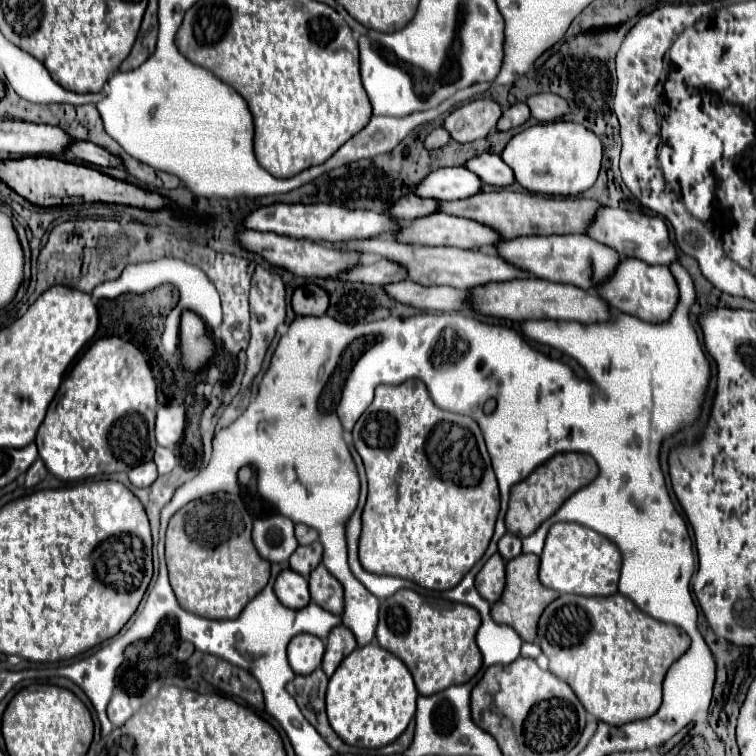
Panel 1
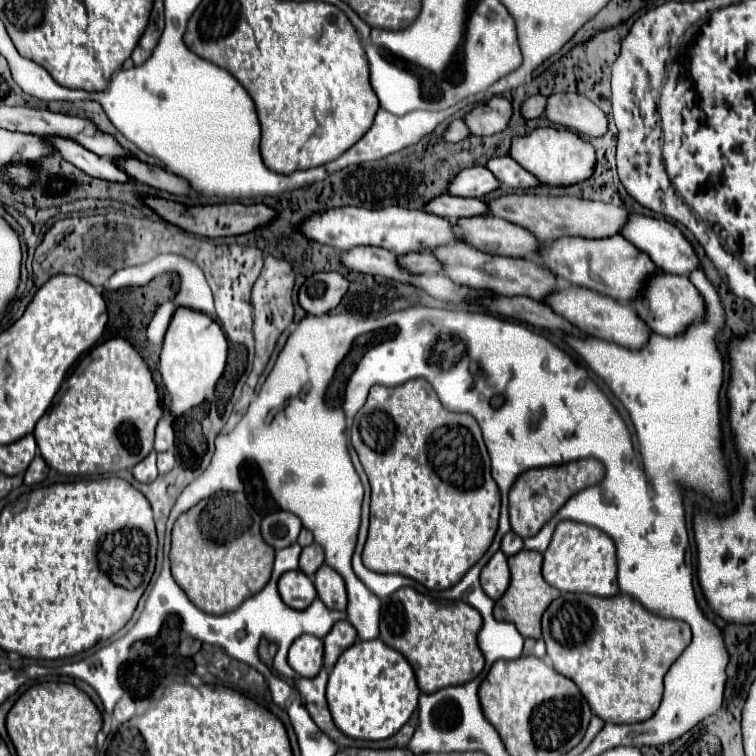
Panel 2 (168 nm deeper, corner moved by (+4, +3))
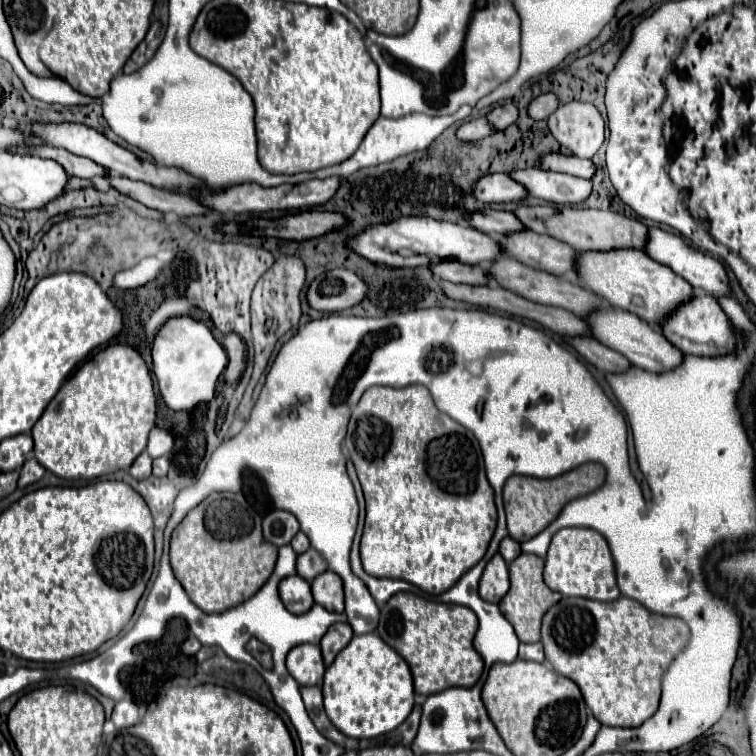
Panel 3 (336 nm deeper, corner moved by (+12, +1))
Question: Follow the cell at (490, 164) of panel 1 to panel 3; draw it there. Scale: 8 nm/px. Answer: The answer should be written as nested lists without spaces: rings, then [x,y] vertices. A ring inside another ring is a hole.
[[[538,168],[512,170],[508,176],[516,178],[522,186],[526,186],[530,196],[536,196],[554,204],[580,204],[592,192],[592,182],[584,178],[574,178],[568,174],[546,172]]]

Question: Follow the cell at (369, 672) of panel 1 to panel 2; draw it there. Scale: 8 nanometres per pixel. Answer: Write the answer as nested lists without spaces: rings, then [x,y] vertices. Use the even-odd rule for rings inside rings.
[[[380,638],[356,640],[342,652],[328,678],[328,706],[334,724],[350,738],[384,740],[394,736],[418,706],[420,688],[408,660]]]

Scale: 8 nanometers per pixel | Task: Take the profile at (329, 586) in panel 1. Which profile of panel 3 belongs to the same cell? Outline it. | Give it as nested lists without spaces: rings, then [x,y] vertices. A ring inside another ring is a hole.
[[[326,570],[312,580],[314,602],[330,612],[344,612],[344,592],[338,574]]]

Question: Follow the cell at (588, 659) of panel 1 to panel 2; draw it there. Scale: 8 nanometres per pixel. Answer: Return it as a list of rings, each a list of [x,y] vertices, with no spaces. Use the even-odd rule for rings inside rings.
[[[562,592],[542,616],[542,638],[554,668],[574,680],[596,716],[604,722],[632,724],[658,710],[664,674],[690,644],[692,634],[686,622],[660,618],[628,594],[598,598]]]

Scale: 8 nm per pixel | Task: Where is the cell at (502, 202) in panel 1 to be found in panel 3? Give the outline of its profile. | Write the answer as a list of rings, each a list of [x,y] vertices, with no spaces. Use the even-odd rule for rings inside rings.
[[[518,206],[514,214],[526,228],[534,230],[536,234],[552,236],[560,242],[568,242],[568,246],[572,246],[574,250],[614,250],[614,248],[642,250],[646,244],[646,226],[618,212],[578,206]]]

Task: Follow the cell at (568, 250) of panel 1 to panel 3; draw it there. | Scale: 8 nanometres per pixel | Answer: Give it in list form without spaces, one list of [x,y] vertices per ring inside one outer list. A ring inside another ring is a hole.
[[[608,250],[604,254],[580,252],[580,274],[576,274],[576,278],[610,306],[638,314],[638,318],[644,318],[652,326],[660,324],[664,316],[692,296],[692,286],[684,278],[674,274],[670,266],[648,258],[642,250]]]

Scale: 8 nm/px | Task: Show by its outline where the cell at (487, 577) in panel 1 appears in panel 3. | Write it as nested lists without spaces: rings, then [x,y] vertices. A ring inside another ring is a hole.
[[[494,554],[492,560],[486,564],[484,574],[480,578],[480,598],[486,602],[498,604],[502,596],[508,592],[510,582],[508,582],[508,566],[500,554]]]

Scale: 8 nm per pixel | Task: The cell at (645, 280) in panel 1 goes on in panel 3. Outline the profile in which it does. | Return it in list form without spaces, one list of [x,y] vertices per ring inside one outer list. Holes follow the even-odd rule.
[[[694,294],[692,302],[684,302],[684,306],[676,306],[664,322],[660,322],[660,332],[668,342],[672,342],[678,350],[684,350],[684,354],[696,354],[696,356],[720,356],[734,350],[734,344],[738,340],[734,328],[730,326],[726,314],[718,306],[716,298],[708,294]]]

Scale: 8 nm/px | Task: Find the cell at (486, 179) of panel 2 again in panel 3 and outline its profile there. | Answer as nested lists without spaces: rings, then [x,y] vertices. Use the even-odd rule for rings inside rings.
[[[484,174],[484,178],[478,178],[476,186],[472,186],[472,196],[482,204],[512,202],[524,198],[526,190],[508,174]]]

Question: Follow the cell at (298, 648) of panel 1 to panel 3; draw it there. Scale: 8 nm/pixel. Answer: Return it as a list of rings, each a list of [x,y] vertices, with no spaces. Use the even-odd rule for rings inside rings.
[[[300,644],[288,652],[286,668],[300,686],[314,686],[324,676],[324,662],[316,644]]]

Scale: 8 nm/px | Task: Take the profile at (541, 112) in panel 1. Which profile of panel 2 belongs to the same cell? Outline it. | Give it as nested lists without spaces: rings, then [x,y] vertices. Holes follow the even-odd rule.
[[[552,94],[548,96],[546,116],[580,136],[600,138],[608,132],[606,114],[582,94]]]

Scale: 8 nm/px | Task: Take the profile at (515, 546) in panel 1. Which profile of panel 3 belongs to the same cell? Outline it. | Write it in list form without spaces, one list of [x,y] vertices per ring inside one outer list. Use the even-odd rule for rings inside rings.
[[[506,536],[502,542],[500,542],[500,554],[502,558],[510,564],[518,554],[520,554],[520,544],[516,540],[512,540],[510,536]]]

